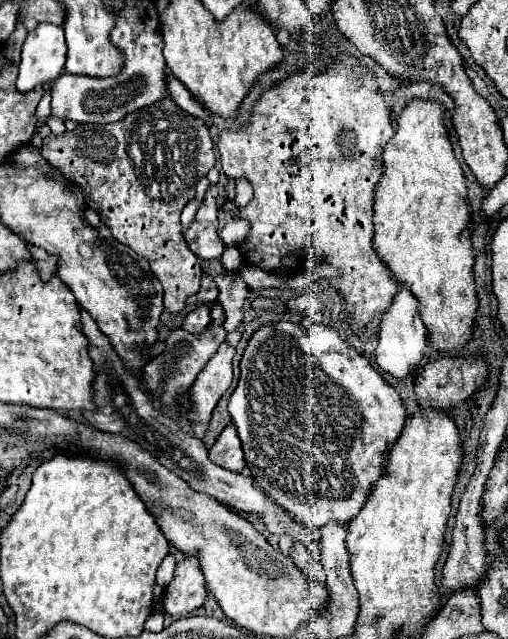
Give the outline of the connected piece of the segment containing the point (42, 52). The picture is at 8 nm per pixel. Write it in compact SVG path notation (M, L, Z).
M40 23L26 35L22 45L18 91L30 91L44 81L52 81L62 75L66 63L66 39L62 27L54 23Z

